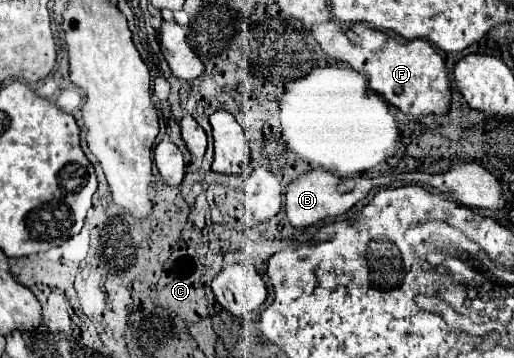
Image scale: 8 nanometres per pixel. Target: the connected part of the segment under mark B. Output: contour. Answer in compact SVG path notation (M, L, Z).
M313 169L309 173L303 173L301 177L297 177L295 181L291 181L287 185L287 193L285 193L287 219L291 221L293 227L307 227L307 225L313 225L325 217L343 215L355 203L359 203L372 188L388 186L388 181L383 176L379 178L353 177L353 179L343 181L341 177L335 177L325 169Z

